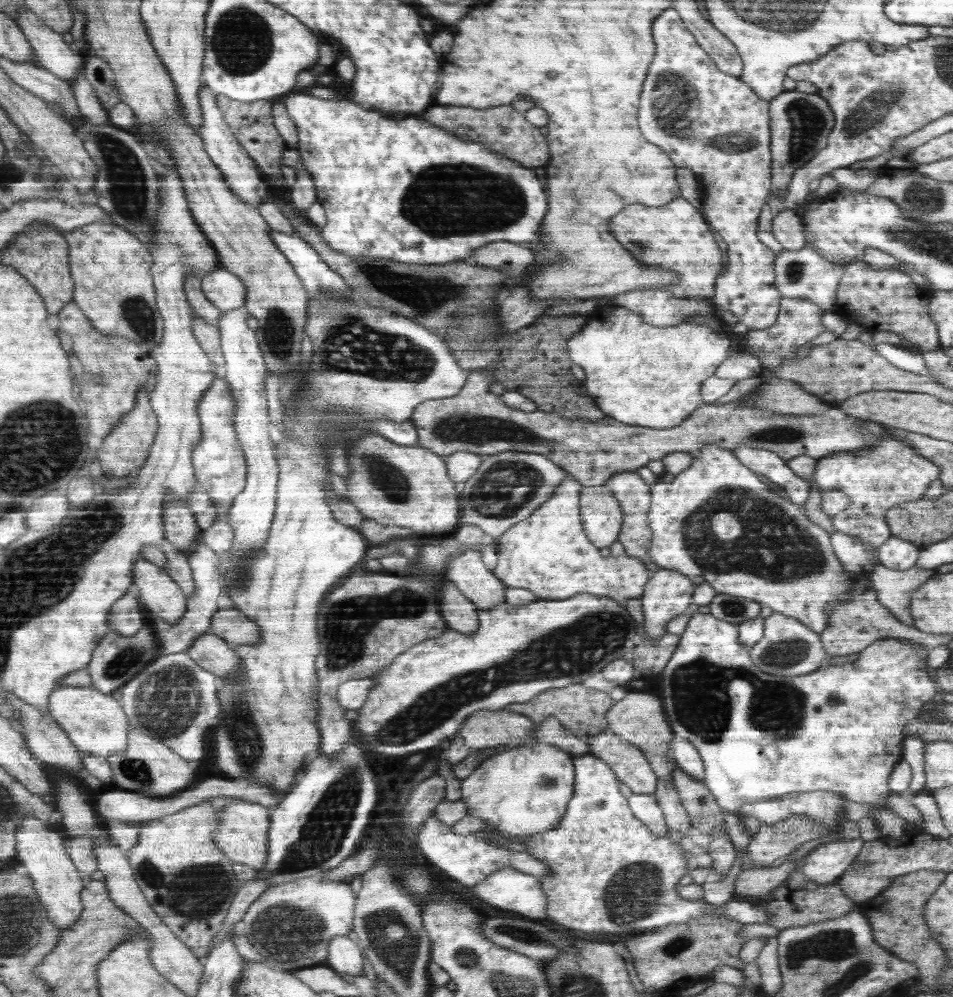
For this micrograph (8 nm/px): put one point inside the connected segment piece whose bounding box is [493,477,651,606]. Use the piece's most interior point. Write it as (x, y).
(548, 553)

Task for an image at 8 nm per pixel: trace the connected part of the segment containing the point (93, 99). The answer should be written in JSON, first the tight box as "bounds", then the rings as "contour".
{"bounds":[73,74,110,126],"contour":[[[80,74],[73,85],[73,95],[77,102],[80,119],[96,126],[110,125],[108,111],[102,106],[100,99],[95,95],[93,86]]]}

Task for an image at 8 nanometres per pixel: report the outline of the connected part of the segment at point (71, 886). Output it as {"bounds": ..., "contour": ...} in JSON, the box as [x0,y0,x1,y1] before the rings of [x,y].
{"bounds":[16,817,85,932],"contour":[[[36,817],[26,818],[20,828],[16,830],[17,854],[16,860],[22,864],[22,869],[33,879],[33,887],[36,889],[42,905],[45,906],[49,920],[61,932],[68,928],[74,928],[74,924],[81,919],[85,910],[84,902],[81,900],[82,880],[70,862],[66,848],[62,846],[62,838],[58,832],[52,830],[46,821],[38,820]]]}

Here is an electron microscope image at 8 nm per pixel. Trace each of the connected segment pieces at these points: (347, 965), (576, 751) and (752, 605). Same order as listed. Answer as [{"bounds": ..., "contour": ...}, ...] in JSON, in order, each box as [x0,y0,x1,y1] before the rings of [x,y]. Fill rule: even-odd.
[{"bounds":[329,936,364,979],"contour":[[[340,936],[330,943],[329,960],[331,967],[337,973],[349,975],[349,979],[362,976],[364,972],[364,956],[358,945],[349,937]]]},{"bounds":[535,716,589,756],"contour":[[[553,716],[537,723],[538,732],[536,732],[535,740],[538,743],[546,743],[554,745],[571,756],[583,755],[589,752],[589,745],[584,743],[579,737]]]},{"bounds":[709,593,762,625],"contour":[[[717,593],[709,606],[712,616],[734,625],[758,617],[762,607],[755,600],[725,593]]]}]

